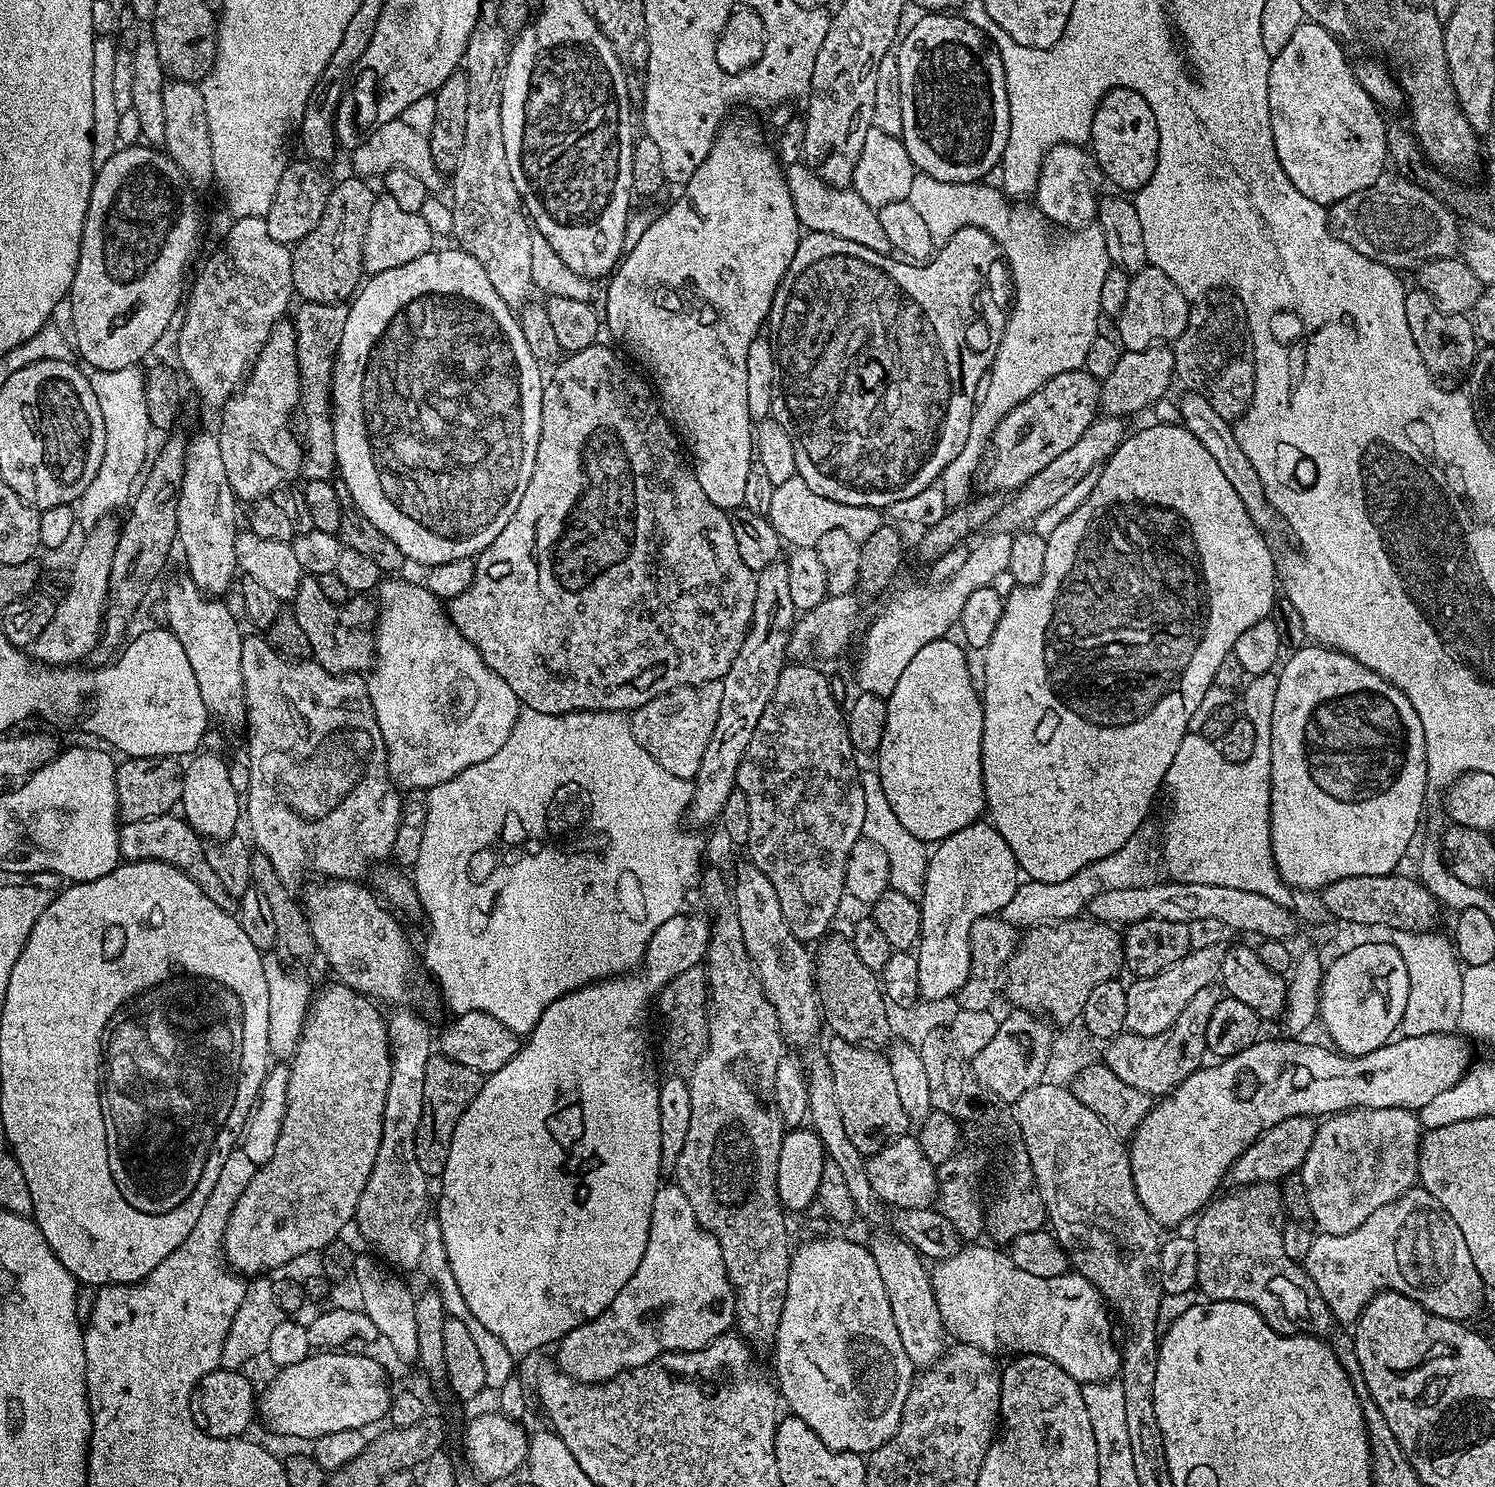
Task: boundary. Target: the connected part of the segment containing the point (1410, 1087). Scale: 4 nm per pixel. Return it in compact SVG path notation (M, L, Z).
M1451 1032L1401 1035L1378 1046L1378 1050L1370 1050L1370 1054L1361 1056L1346 1056L1331 1046L1323 1048L1320 1044L1303 1044L1300 1038L1264 1039L1257 1039L1256 1043L1238 1054L1212 1062L1216 1064L1201 1066L1175 1090L1157 1099L1132 1135L1128 1157L1134 1190L1157 1225L1191 1221L1217 1195L1216 1187L1231 1173L1232 1163L1263 1132L1270 1130L1270 1126L1278 1126L1278 1122L1286 1122L1286 1118L1295 1116L1327 1118L1337 1112L1351 1112L1353 1108L1419 1110L1426 1106L1426 1102L1442 1094L1442 1090L1450 1090L1454 1082L1468 1073L1474 1060L1468 1049L1469 1041L1463 1035Z

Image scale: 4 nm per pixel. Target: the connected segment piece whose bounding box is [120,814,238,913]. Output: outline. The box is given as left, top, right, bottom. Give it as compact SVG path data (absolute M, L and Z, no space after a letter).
M180 814L142 818L138 822L120 824L120 854L125 861L153 860L174 866L192 879L202 894L214 902L214 906L222 906L222 910L235 913L238 908L237 897L232 896L226 886L222 886L218 873L210 867L210 862L206 862L204 846L205 841Z

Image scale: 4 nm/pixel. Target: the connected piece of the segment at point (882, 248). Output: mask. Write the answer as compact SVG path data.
M803 162L787 165L786 179L801 229L808 232L832 232L838 238L846 238L846 242L858 242L858 246L866 246L866 250L885 254L893 251L890 238L886 238L886 230L882 230L879 211L862 202L862 198L850 186L830 186Z

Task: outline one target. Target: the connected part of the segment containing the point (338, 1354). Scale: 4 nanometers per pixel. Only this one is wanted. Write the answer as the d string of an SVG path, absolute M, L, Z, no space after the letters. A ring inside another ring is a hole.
M341 1350L314 1352L296 1364L283 1366L258 1400L258 1414L282 1436L311 1441L339 1430L367 1429L385 1417L390 1390L382 1389L378 1370L366 1362L366 1354Z

